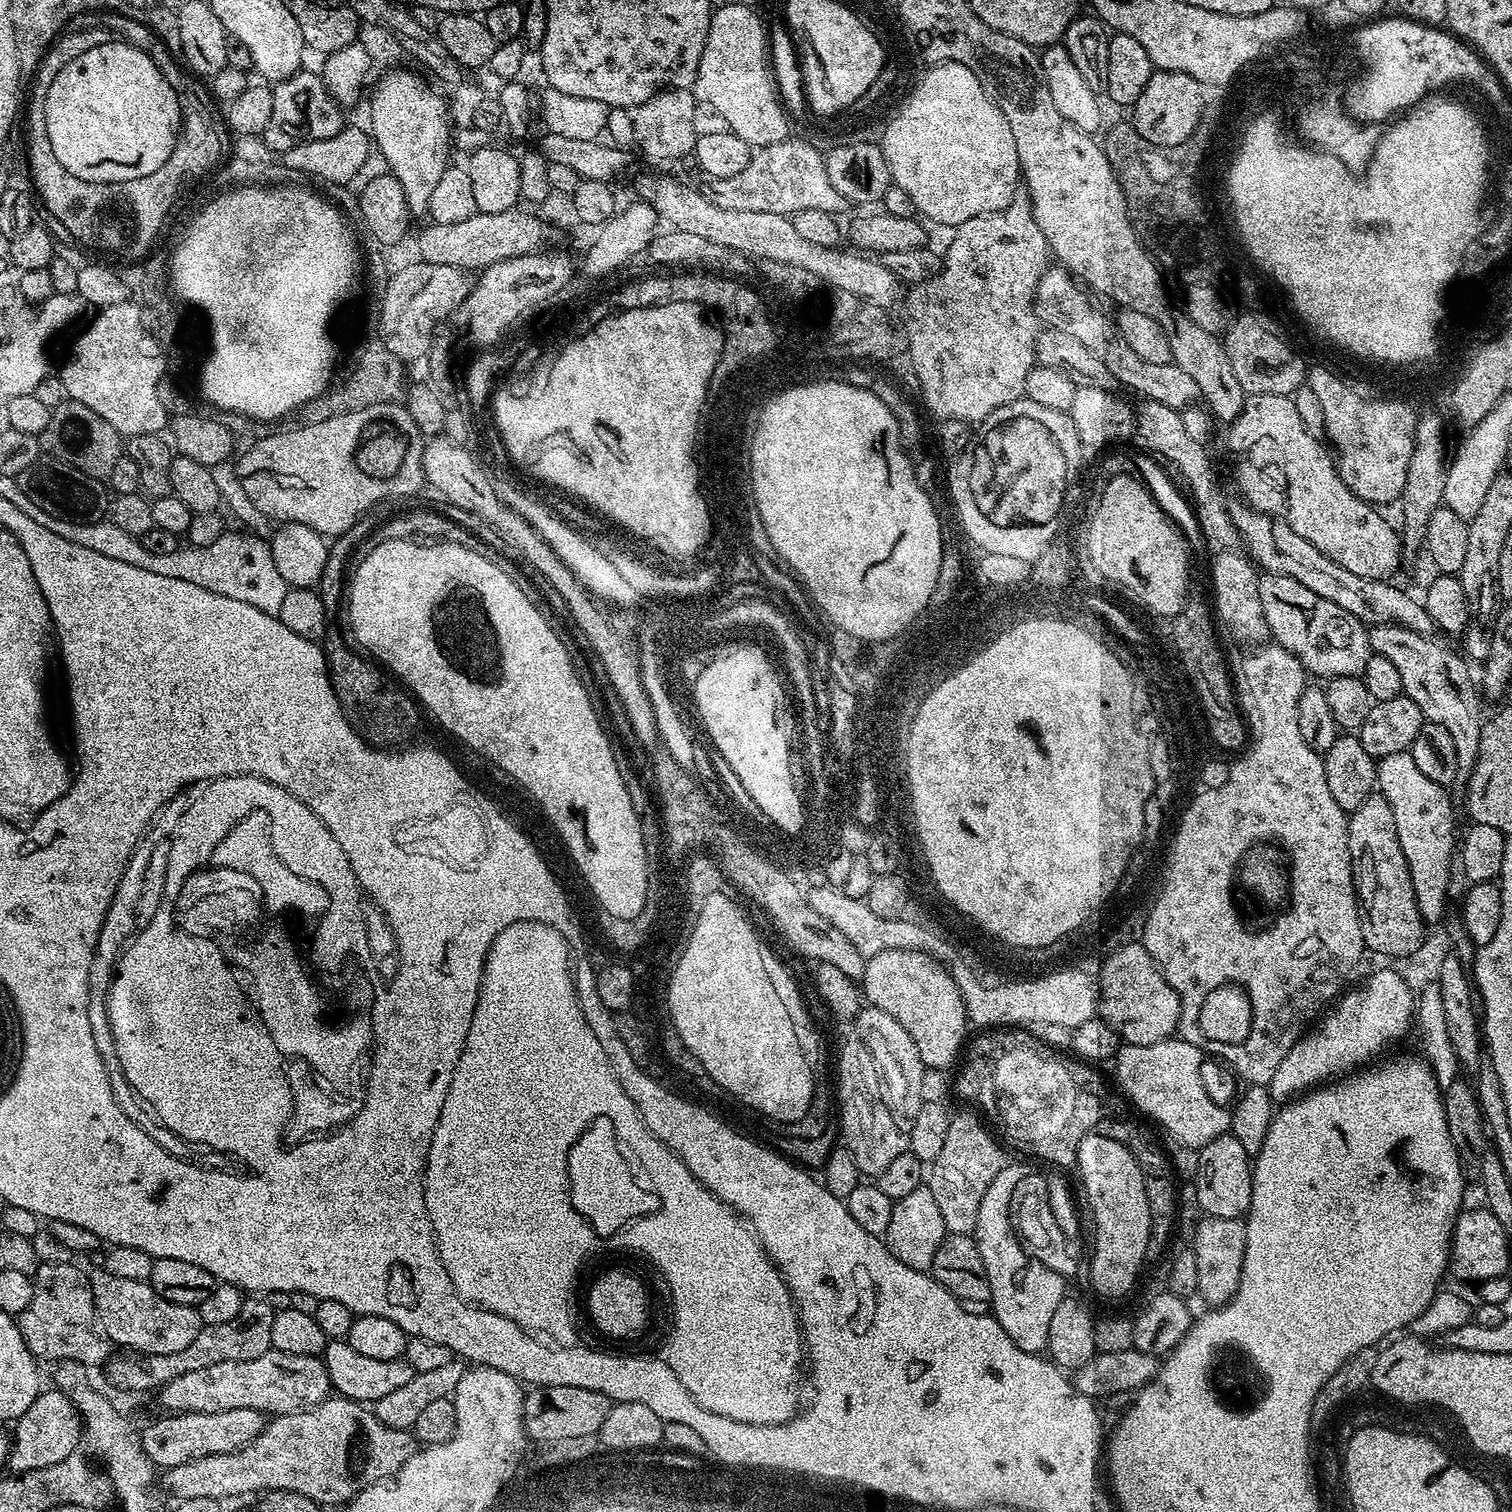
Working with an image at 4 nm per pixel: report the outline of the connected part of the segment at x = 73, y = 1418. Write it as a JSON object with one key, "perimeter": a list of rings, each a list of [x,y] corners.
{"perimeter":[[[41,1391],[34,1402],[30,1402],[30,1410],[26,1410],[26,1414],[15,1421],[16,1433],[13,1431],[10,1436],[7,1471],[15,1474],[26,1470],[42,1470],[42,1466],[54,1466],[54,1462],[62,1462],[62,1458],[66,1458],[66,1454],[78,1446],[81,1427],[80,1413],[61,1392]]]}

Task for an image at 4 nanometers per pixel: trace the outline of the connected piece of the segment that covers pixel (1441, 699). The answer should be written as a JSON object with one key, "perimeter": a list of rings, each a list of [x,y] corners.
{"perimeter":[[[1373,625],[1368,638],[1371,651],[1389,658],[1397,667],[1403,693],[1418,704],[1425,721],[1449,731],[1457,751],[1457,771],[1452,788],[1454,792],[1463,793],[1477,764],[1484,721],[1484,714],[1480,712],[1481,697],[1467,664],[1456,653],[1432,640],[1433,637],[1400,625]]]}

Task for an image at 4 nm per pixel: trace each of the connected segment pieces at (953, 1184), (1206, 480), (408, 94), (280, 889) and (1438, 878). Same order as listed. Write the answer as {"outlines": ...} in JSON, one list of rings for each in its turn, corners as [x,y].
{"outlines":[[[[964,1112],[961,1116],[956,1114],[951,1117],[946,1142],[936,1160],[930,1164],[930,1187],[938,1202],[938,1211],[942,1213],[945,1233],[948,1234],[966,1236],[975,1233],[978,1206],[986,1190],[990,1190],[990,1182],[994,1182],[1006,1163],[995,1138],[984,1129],[985,1121],[976,1116]]],[[[1144,400],[1134,408],[1135,435],[1140,435],[1140,440],[1149,448],[1145,448],[1149,453],[1157,457],[1165,456],[1176,467],[1177,474],[1184,479],[1183,487],[1185,489],[1188,487],[1192,491],[1190,503],[1205,541],[1217,540],[1221,549],[1235,549],[1238,544],[1238,533],[1228,513],[1225,497],[1219,496],[1220,480],[1216,477],[1216,468],[1212,465],[1211,458],[1208,457],[1209,449],[1189,437],[1185,427],[1182,426],[1180,413],[1179,408],[1171,408],[1162,402]]],[[[396,68],[388,72],[376,84],[372,92],[372,128],[370,136],[374,148],[380,151],[382,159],[388,163],[387,171],[396,177],[406,194],[409,213],[413,217],[424,216],[428,210],[430,194],[434,185],[440,181],[444,171],[450,167],[448,151],[454,148],[454,128],[450,123],[450,104],[443,100],[422,77],[416,72],[407,72],[404,68]]],[[[258,808],[246,814],[246,818],[237,822],[234,830],[226,834],[226,838],[222,838],[218,846],[214,846],[210,864],[213,868],[225,868],[242,874],[250,874],[250,878],[258,882],[263,903],[267,907],[269,904],[276,912],[284,912],[287,908],[293,908],[294,911],[301,912],[304,916],[313,916],[313,918],[323,916],[328,910],[328,896],[324,894],[312,896],[312,891],[317,890],[318,884],[309,880],[307,875],[297,871],[291,863],[285,862],[275,846],[277,847],[274,843],[272,823],[268,812]]],[[[1411,751],[1379,757],[1376,783],[1379,795],[1384,796],[1386,802],[1390,802],[1390,810],[1394,810],[1394,826],[1398,826],[1398,842],[1410,866],[1418,910],[1425,925],[1436,926],[1432,924],[1438,923],[1448,908],[1448,883],[1452,880],[1454,857],[1458,852],[1458,832],[1456,836],[1449,789],[1438,782],[1430,782],[1430,778],[1422,774]]]]}

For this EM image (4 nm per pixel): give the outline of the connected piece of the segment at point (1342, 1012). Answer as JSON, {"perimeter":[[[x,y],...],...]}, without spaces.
{"perimeter":[[[1392,966],[1378,969],[1361,988],[1347,992],[1339,997],[1337,1008],[1319,1021],[1320,1029],[1301,1036],[1290,1054],[1282,1058],[1270,1085],[1273,1101],[1287,1101],[1375,1061],[1384,1054],[1379,1052],[1386,1051],[1413,1027],[1414,992]]]}

